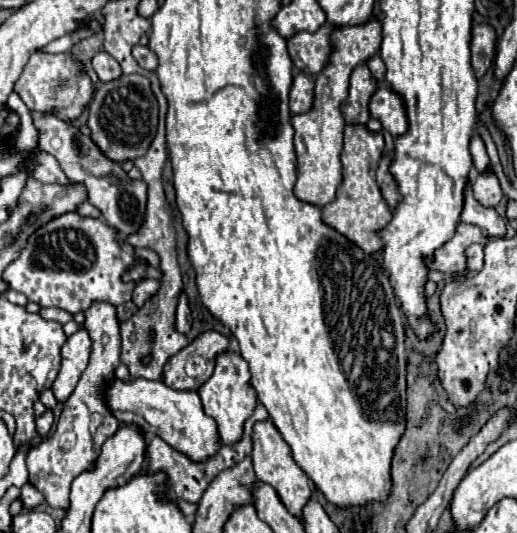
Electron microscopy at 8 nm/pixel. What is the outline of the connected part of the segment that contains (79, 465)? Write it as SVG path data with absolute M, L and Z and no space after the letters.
M106 301L90 305L86 309L84 327L88 329L92 339L92 355L88 369L80 377L70 399L64 403L56 433L44 439L40 447L30 449L26 459L30 471L30 483L44 495L48 505L62 509L68 509L72 479L78 477L80 471L84 471L84 467L92 463L92 459L96 459L96 451L100 451L104 439L108 439L108 435L114 435L118 429L118 419L108 411L104 403L104 387L114 377L114 369L120 363L120 331L118 331L116 307Z

